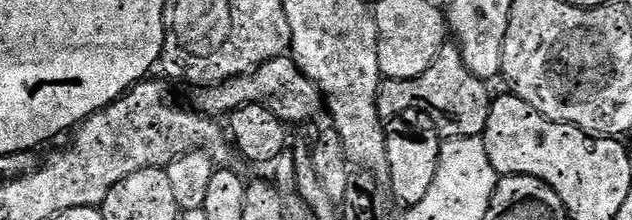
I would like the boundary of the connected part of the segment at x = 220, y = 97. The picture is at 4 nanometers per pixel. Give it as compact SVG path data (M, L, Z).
M290 56L271 58L263 62L253 74L243 74L241 78L195 91L191 105L201 114L209 116L227 115L240 106L249 106L251 102L270 108L285 124L308 122L322 114L322 95L310 79L296 67L296 61Z

